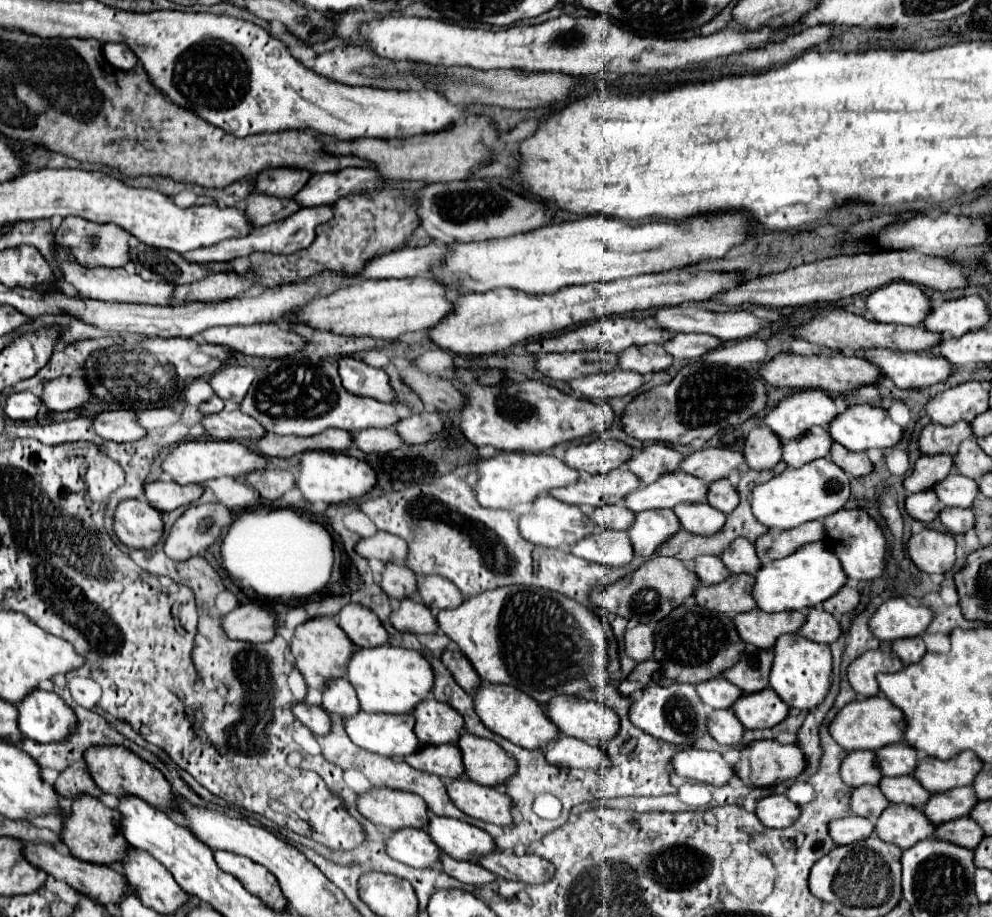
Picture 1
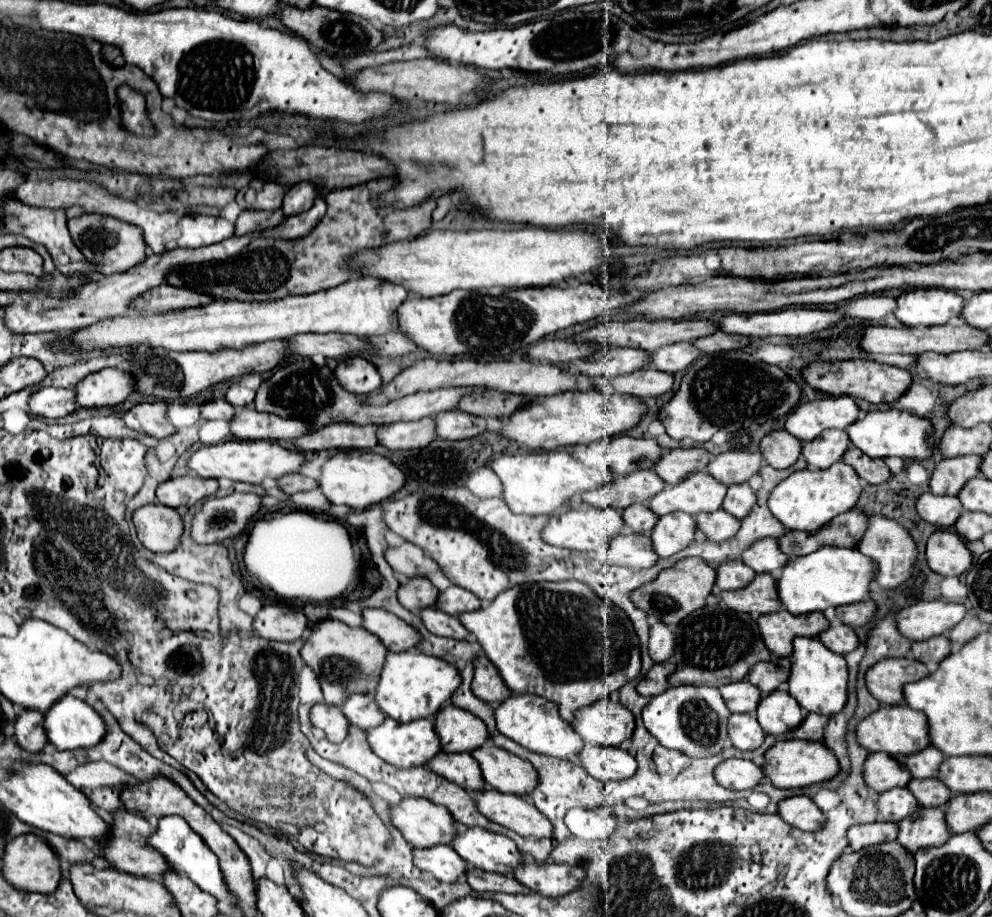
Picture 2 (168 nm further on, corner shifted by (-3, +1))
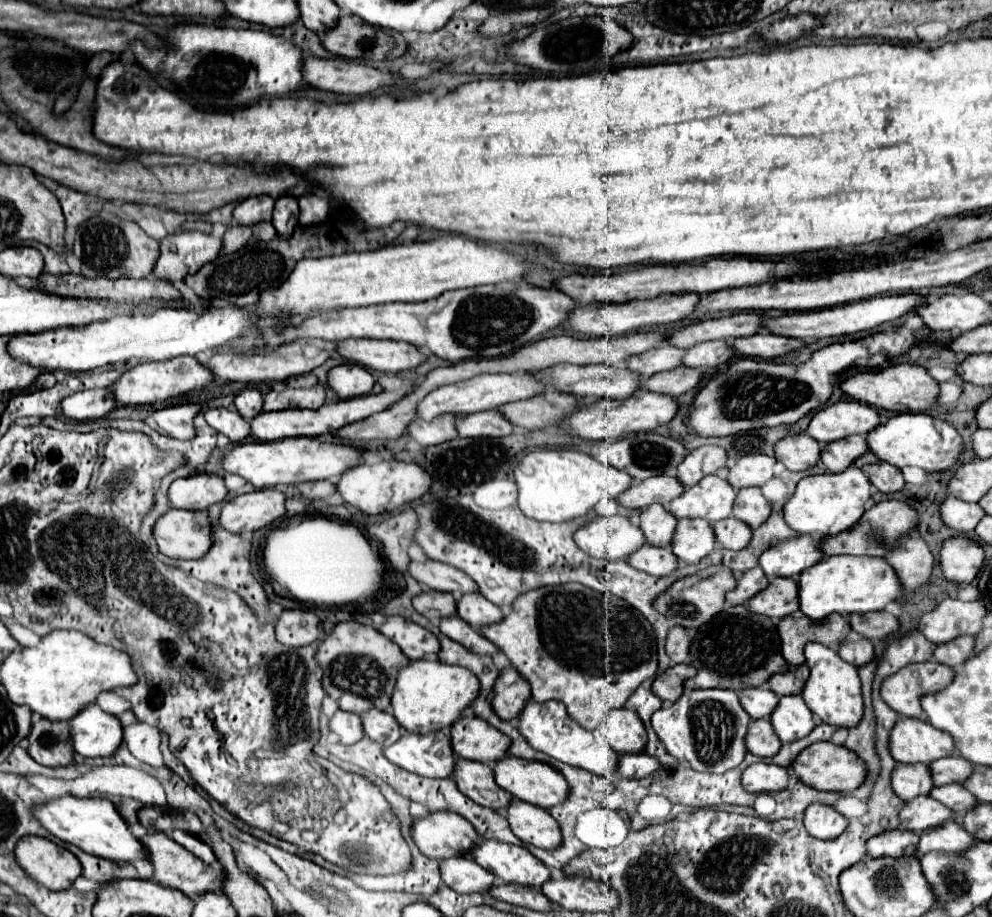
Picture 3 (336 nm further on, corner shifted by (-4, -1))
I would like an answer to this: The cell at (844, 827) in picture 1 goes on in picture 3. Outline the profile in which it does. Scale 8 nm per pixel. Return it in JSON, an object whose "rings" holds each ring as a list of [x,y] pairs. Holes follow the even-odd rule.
{"rings":[[[889,830],[885,834],[879,834],[877,838],[867,842],[867,852],[873,858],[881,856],[891,856],[891,858],[901,858],[901,856],[913,856],[919,844],[919,836],[909,830]]]}

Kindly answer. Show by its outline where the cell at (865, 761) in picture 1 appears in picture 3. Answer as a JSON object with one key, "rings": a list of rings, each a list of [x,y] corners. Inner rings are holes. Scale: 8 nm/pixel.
{"rings":[[[897,764],[891,776],[891,786],[901,800],[929,796],[929,792],[935,788],[927,764]]]}

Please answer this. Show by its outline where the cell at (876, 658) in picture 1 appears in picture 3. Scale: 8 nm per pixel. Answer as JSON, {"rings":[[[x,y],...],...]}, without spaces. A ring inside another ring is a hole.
{"rings":[[[935,660],[909,664],[883,682],[881,698],[901,716],[925,718],[921,698],[947,688],[953,678],[955,670]]]}

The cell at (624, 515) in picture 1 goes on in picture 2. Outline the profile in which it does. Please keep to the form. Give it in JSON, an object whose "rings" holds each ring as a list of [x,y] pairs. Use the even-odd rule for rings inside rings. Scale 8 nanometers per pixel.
{"rings":[[[632,504],[632,506],[624,508],[622,520],[624,520],[624,526],[626,526],[630,532],[648,534],[648,532],[654,528],[658,516],[652,514],[646,504]]]}

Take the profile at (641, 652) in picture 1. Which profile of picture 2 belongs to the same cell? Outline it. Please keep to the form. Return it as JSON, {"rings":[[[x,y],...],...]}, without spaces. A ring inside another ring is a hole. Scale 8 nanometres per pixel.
{"rings":[[[658,622],[654,626],[650,626],[650,638],[648,638],[648,654],[654,662],[664,662],[672,656],[672,630]]]}

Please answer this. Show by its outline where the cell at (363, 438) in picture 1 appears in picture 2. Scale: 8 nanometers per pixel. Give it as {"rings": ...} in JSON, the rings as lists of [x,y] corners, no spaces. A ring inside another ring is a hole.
{"rings":[[[430,418],[416,422],[394,422],[378,428],[378,444],[390,450],[410,450],[424,448],[436,438],[434,424]]]}

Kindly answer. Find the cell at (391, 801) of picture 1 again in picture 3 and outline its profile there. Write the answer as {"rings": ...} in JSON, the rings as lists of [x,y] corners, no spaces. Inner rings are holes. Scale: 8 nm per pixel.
{"rings":[[[433,812],[427,818],[415,820],[411,832],[413,832],[413,842],[419,846],[419,850],[425,856],[435,858],[435,860],[445,860],[451,856],[463,856],[481,842],[481,836],[471,826],[471,822],[467,822],[465,818],[461,818],[459,814],[453,814],[453,812]]]}

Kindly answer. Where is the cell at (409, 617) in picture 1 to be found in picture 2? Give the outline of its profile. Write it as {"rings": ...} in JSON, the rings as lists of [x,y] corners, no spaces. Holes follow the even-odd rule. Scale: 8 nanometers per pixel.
{"rings":[[[434,606],[420,610],[420,620],[424,622],[426,630],[436,636],[448,636],[448,638],[456,638],[456,640],[468,638],[468,630],[454,616],[440,612]]]}

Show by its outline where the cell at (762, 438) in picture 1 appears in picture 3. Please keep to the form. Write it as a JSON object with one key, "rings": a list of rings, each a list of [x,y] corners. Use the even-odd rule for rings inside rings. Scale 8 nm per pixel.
{"rings":[[[809,434],[785,436],[775,446],[775,458],[793,472],[801,472],[801,470],[809,470],[809,468],[817,466],[819,458],[821,458],[819,452],[821,452],[819,442],[815,438],[811,438]]]}

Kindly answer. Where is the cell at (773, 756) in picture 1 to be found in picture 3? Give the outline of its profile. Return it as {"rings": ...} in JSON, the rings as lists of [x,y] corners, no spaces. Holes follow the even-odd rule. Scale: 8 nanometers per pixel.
{"rings":[[[833,742],[811,744],[795,758],[791,770],[807,786],[813,786],[825,792],[841,792],[841,794],[849,794],[855,788],[859,788],[867,776],[867,764],[859,756],[855,756],[853,750],[847,750],[845,746],[837,746]]]}

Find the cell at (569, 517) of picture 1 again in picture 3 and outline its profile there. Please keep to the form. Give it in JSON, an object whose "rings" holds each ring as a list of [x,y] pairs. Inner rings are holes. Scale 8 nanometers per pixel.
{"rings":[[[599,516],[575,532],[575,542],[593,558],[625,560],[645,544],[645,536],[625,516]]]}

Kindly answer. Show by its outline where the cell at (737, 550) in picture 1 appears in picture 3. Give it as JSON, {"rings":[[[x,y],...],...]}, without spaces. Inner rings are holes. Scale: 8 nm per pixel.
{"rings":[[[801,534],[797,538],[791,538],[789,542],[771,546],[771,550],[765,550],[759,566],[767,576],[799,578],[805,568],[817,564],[823,558],[825,554],[821,552],[821,538]]]}

